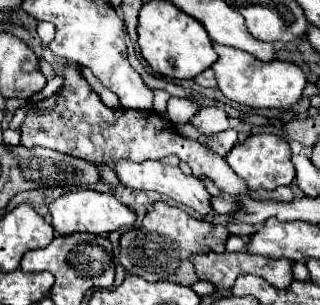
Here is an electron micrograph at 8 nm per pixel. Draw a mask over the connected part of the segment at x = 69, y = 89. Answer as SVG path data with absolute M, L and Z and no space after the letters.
M67 66L63 70L63 76L65 76L65 84L61 88L63 92L57 96L55 110L47 114L39 114L33 108L33 104L29 104L29 114L21 128L21 144L25 148L43 146L43 148L51 148L51 150L57 150L57 152L63 152L63 154L69 154L69 156L75 156L87 162L107 162L107 164L113 164L119 158L143 162L143 160L161 160L169 154L177 154L179 160L189 162L193 176L205 174L211 180L215 180L219 188L231 194L247 192L253 198L269 198L269 200L285 200L285 202L295 200L297 184L281 186L275 190L249 192L245 182L235 176L235 172L229 168L225 158L215 156L213 152L209 152L205 146L201 146L195 140L187 140L179 136L179 132L171 126L171 122L159 118L153 110L123 110L123 108L111 110L107 108L99 100L99 96L93 92L93 88L85 82L77 66Z

